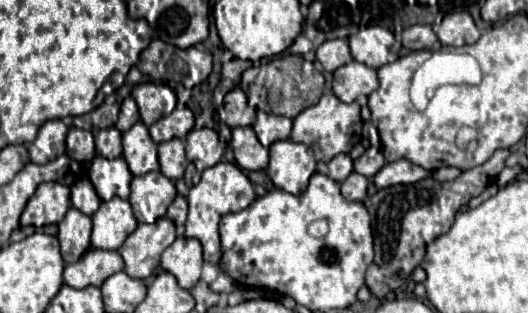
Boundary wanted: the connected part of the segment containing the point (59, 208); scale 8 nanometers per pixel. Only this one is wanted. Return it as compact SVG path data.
M44 182L36 188L36 194L28 200L20 224L22 226L46 226L58 224L70 208L70 200L66 206L66 198L70 198L70 188L58 182Z

